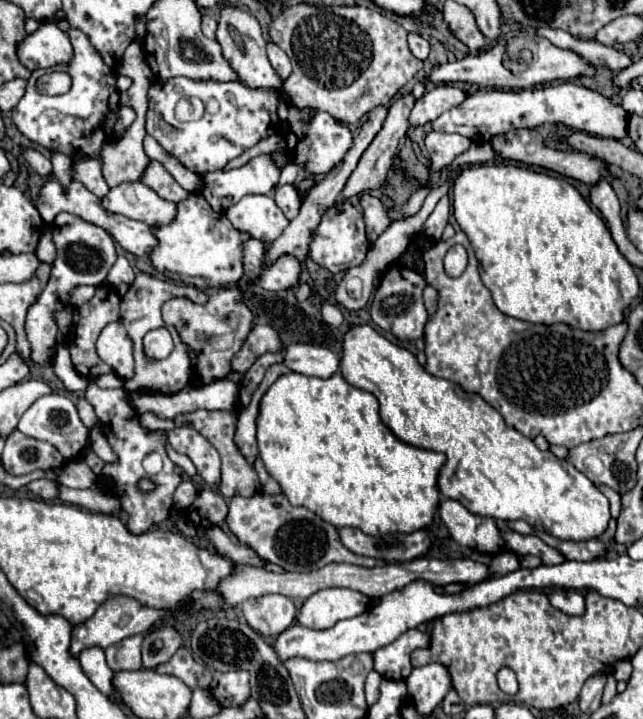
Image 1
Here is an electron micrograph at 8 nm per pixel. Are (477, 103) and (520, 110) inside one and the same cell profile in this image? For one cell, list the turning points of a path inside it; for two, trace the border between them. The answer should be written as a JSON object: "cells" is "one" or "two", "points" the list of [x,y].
{"cells":"one","points":[[499,102]]}

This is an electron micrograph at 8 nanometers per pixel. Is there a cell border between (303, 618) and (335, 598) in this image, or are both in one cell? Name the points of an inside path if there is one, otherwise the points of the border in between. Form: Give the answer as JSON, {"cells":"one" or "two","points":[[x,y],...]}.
{"cells":"one","points":[[321,598]]}

